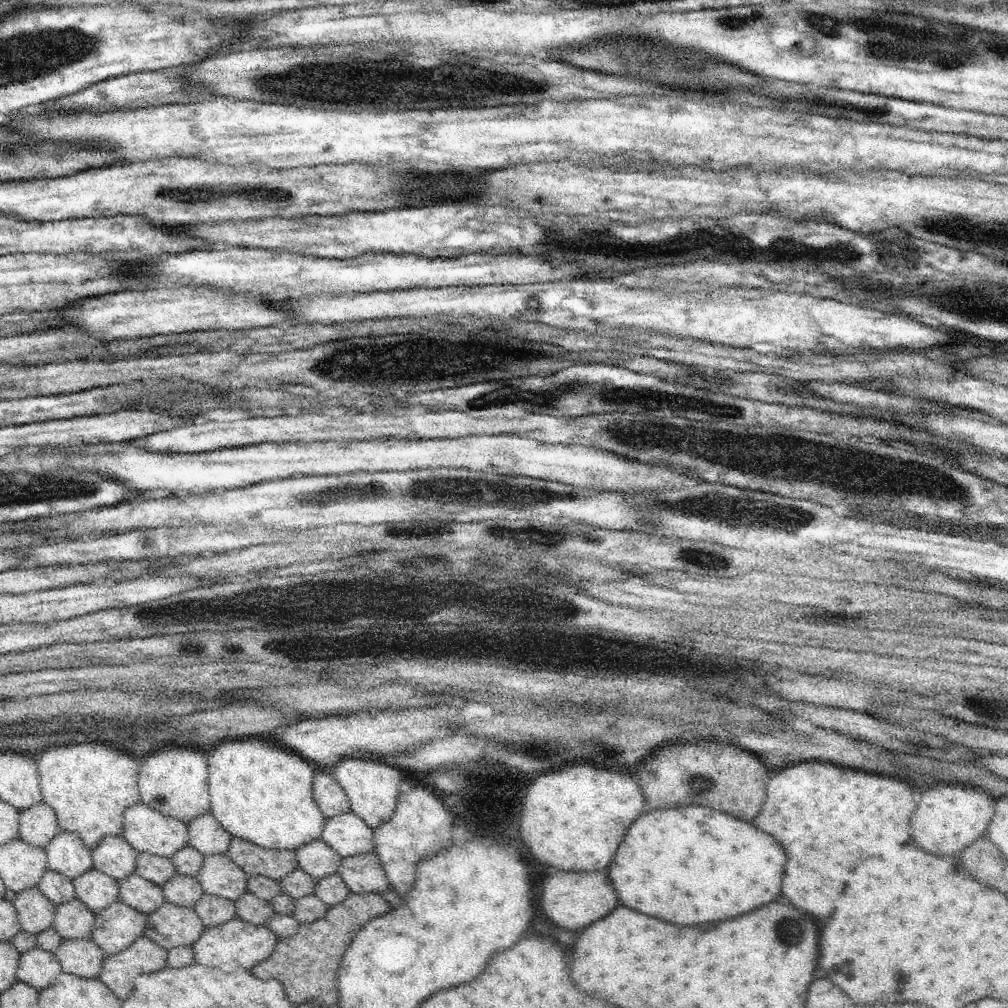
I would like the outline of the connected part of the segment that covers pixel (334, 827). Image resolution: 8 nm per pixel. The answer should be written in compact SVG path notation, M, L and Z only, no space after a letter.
M351 810L340 816L328 818L320 836L343 858L374 851L373 829Z

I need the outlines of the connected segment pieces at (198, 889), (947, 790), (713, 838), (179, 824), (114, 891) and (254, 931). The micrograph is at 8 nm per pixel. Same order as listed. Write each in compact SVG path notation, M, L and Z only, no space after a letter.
M174 874L172 880L168 880L162 890L165 902L176 904L184 908L194 909L200 901L200 896L204 894L204 889L197 878L184 876L184 874Z
M941 782L935 788L926 788L921 796L920 804L918 804L918 808L911 818L910 834L912 834L912 840L916 842L916 846L920 850L924 850L928 854L934 854L934 856L958 856L959 853L963 852L964 848L968 848L970 844L986 834L996 812L997 801L996 798L990 796L989 792L985 792L976 786L952 785Z
M702 805L651 810L628 830L624 842L616 850L616 858L607 867L610 880L622 904L636 912L654 916L676 926L714 924L738 918L762 908L778 898L786 854L776 840L760 832L752 824Z
M138 802L132 804L130 808L126 808L122 836L139 853L148 852L148 854L169 859L172 858L173 854L176 854L176 851L189 844L190 840L188 827L182 820L172 818L172 816L164 816L162 812L158 812L156 808L150 808L144 802Z
M90 868L72 882L75 898L82 900L94 914L102 912L104 908L119 900L119 882L96 868Z
M238 916L220 926L206 927L202 936L191 945L194 949L194 962L224 972L234 972L235 968L250 970L266 960L274 952L279 938L267 927L246 922Z

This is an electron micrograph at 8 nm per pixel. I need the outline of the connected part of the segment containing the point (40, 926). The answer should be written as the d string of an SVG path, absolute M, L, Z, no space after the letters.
M38 887L16 894L13 905L21 930L28 934L37 936L54 924L56 906Z

